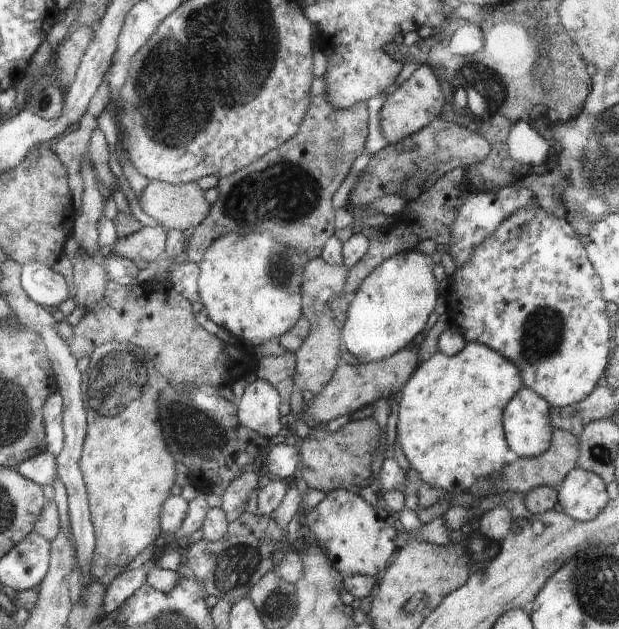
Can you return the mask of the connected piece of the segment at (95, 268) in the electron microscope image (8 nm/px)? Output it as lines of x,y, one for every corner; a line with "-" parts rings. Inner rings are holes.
82,246
77,253
75,267
75,285
78,295
77,305
87,308
87,312
100,299
105,298
106,283
109,281
105,267
93,260
93,257

